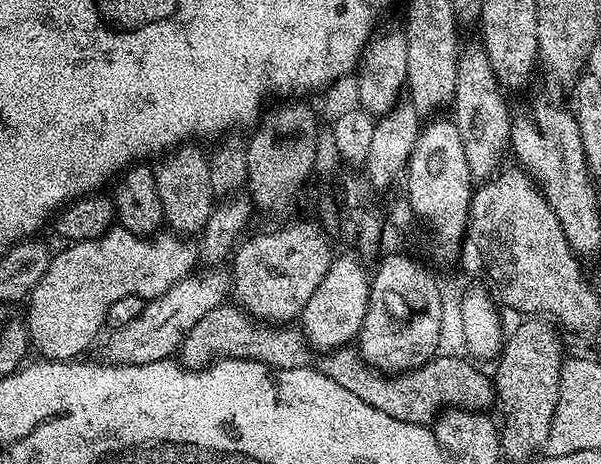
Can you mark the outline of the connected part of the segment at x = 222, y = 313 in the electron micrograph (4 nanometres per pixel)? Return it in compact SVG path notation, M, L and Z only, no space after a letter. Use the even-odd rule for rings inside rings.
M237 305L217 307L202 317L182 342L181 355L181 366L186 369L209 367L219 359L251 359L275 367L277 371L300 369L312 363L310 342L297 326L263 323Z

